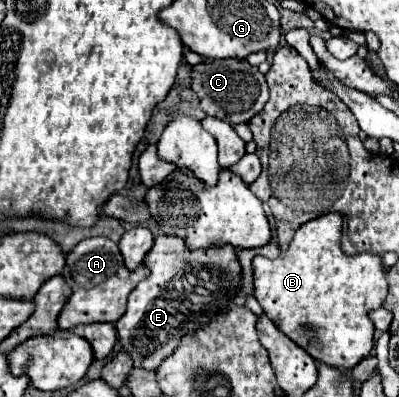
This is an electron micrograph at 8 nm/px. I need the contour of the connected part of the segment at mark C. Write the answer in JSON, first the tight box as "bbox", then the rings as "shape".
{"bbox":[192,58,268,124],"shape":[[[204,58],[200,64],[192,66],[192,90],[200,98],[200,108],[206,116],[226,120],[228,124],[250,122],[268,102],[268,84],[256,66],[250,66],[246,60],[236,58]]]}

